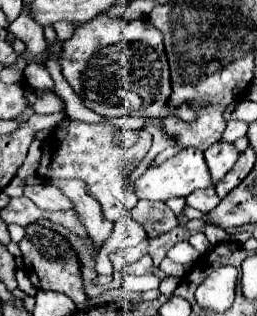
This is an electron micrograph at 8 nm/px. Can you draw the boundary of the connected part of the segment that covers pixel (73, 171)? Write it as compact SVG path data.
M69 121L69 125L65 129L53 131L45 139L37 175L43 179L71 179L73 177L73 179L85 181L87 193L101 203L103 217L107 221L115 223L121 217L121 213L125 211L125 207L119 205L113 195L107 195L109 183L121 181L129 171L139 167L139 163L145 159L149 147L153 143L153 135L151 135L149 127L137 129L135 131L137 141L133 147L127 147L127 149L119 145L119 141L117 141L119 133L123 133L123 131L115 125L89 125L83 121Z

